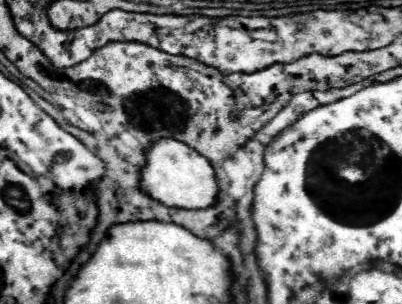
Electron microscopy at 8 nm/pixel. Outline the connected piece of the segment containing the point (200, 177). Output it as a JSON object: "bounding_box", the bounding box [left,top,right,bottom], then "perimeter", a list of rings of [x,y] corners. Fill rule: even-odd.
{"bounding_box":[142,138,220,210],"perimeter":[[[162,138],[146,150],[146,166],[142,168],[142,190],[166,206],[188,210],[214,206],[220,194],[212,164],[194,148],[172,138]]]}

